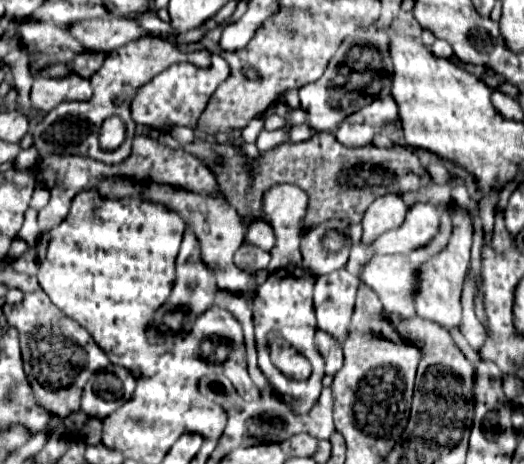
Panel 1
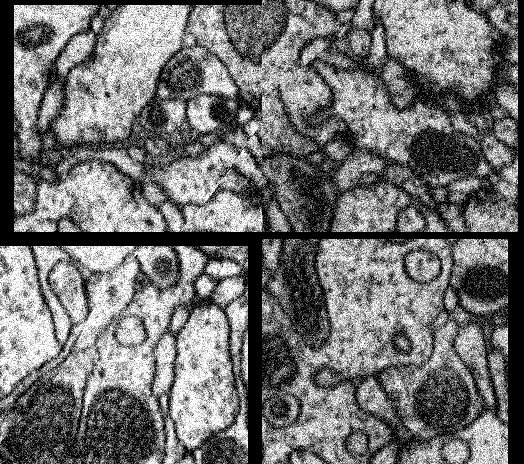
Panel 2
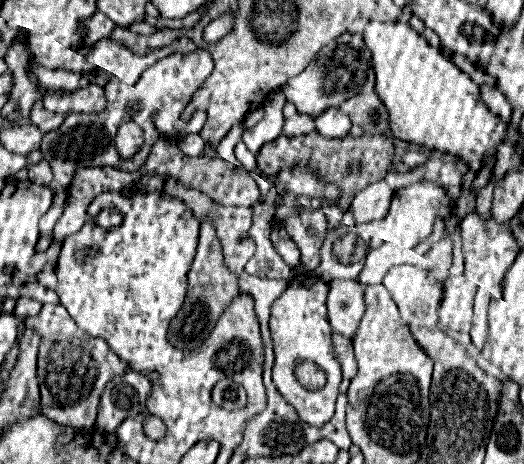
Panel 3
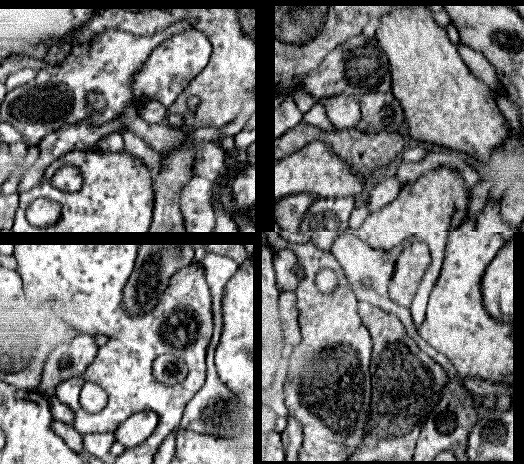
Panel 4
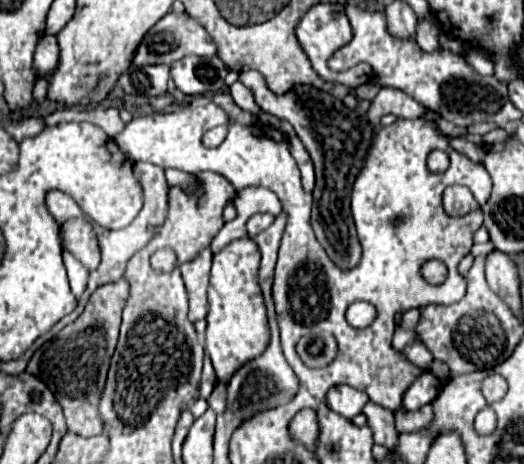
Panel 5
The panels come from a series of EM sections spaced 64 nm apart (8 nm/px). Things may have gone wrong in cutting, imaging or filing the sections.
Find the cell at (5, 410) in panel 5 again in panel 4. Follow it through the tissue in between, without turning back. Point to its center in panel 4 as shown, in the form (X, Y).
(447, 429)

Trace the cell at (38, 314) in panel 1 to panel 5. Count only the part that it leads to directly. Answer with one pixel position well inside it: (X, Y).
(479, 332)

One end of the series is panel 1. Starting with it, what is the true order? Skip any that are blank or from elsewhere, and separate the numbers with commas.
1, 3, 4, 2, 5

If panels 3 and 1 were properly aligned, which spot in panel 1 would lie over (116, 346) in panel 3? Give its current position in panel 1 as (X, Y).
(101, 338)

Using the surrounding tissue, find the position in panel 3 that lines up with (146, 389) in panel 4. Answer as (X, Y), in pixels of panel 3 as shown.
(207, 418)

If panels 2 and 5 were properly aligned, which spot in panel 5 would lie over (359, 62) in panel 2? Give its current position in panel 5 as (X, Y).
(385, 3)

